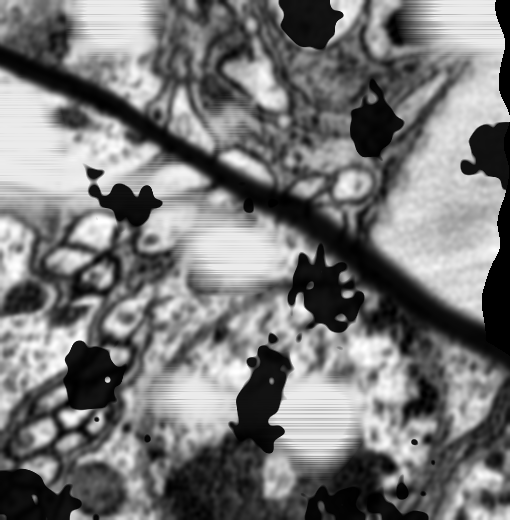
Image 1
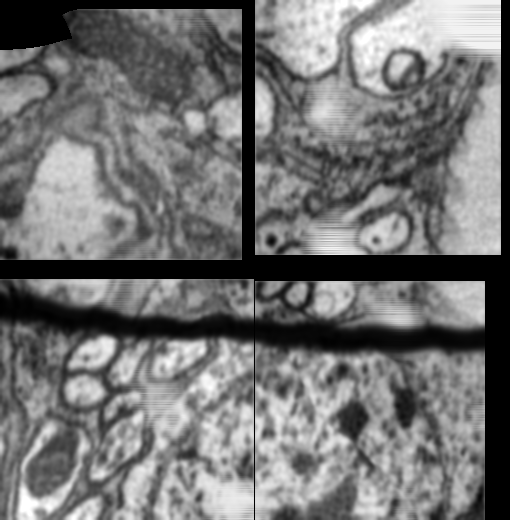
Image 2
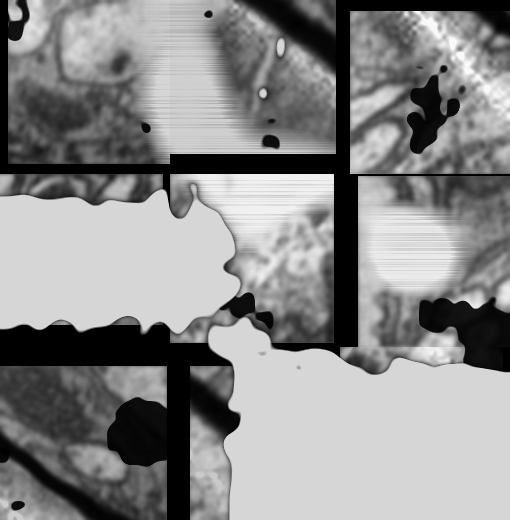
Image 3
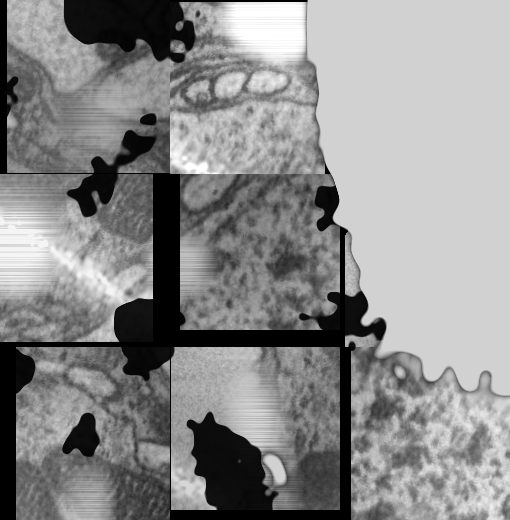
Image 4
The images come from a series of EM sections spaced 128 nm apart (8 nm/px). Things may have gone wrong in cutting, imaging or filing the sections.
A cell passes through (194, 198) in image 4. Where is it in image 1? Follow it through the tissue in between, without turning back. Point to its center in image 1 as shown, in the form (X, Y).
(162, 231)

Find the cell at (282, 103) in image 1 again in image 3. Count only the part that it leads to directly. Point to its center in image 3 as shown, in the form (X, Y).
(90, 459)

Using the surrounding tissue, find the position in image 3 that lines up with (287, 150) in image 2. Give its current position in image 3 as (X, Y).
(145, 503)

